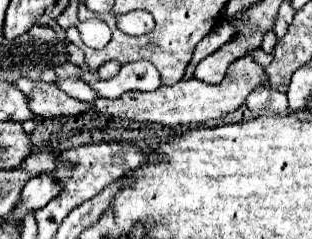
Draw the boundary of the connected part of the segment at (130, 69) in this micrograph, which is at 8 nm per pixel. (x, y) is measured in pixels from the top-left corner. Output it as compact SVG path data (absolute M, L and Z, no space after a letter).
M69 46L69 62L77 64L83 68L83 80L87 84L91 84L101 96L107 98L119 98L125 92L133 92L133 90L155 90L161 86L159 80L159 72L151 62L133 62L133 64L125 64L121 66L121 72L115 78L109 80L99 80L97 74L91 74L87 70L87 66L81 62L83 52L77 46Z

